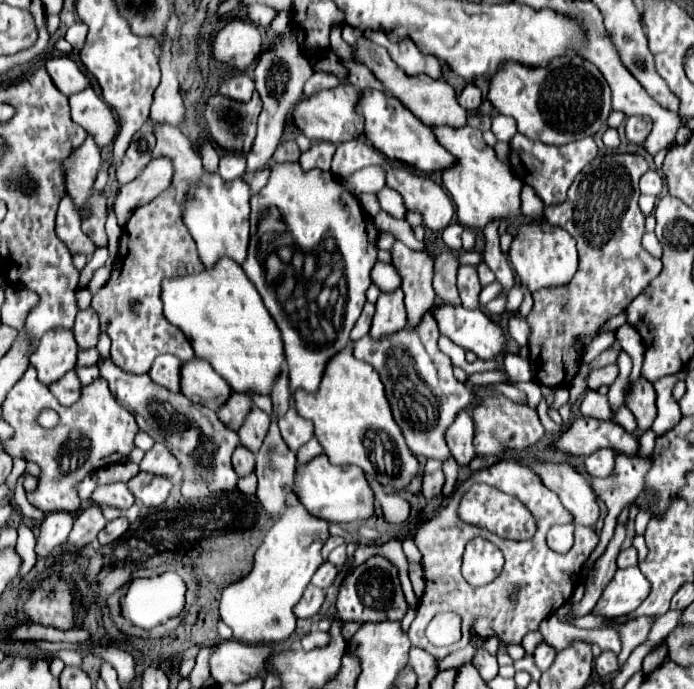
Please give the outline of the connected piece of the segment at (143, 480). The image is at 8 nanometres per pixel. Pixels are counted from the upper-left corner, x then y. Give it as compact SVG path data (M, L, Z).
M140 472L128 482L128 488L144 506L162 506L170 494L172 482L166 476Z

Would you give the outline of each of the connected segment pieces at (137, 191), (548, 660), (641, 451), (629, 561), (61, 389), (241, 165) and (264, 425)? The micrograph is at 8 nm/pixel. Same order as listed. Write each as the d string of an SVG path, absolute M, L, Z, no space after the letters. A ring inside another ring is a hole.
M160 156L160 158L154 158L136 180L124 184L114 202L114 214L118 218L118 224L124 226L136 206L164 192L170 186L172 174L174 174L172 160Z
M542 642L542 644L536 648L536 652L534 652L534 660L536 660L536 664L538 664L538 668L540 668L542 672L550 668L550 664L554 662L554 658L556 658L556 650L554 650L552 646L548 646L546 642Z
M651 429L643 433L639 438L638 456L646 457L651 455L655 446L656 437L656 434Z
M634 546L624 548L618 556L618 568L628 568L628 566L636 566L638 564L638 552Z
M70 370L60 382L52 384L50 392L58 398L60 404L72 406L72 404L78 402L78 398L80 398L80 388L82 388L82 384L80 384L80 380L78 380L78 376L76 376L76 370Z
M222 154L220 158L220 168L218 168L218 174L224 178L224 180L234 180L234 178L240 178L246 170L246 156L244 154Z
M254 408L244 426L238 430L238 436L240 436L240 444L246 446L250 452L256 454L256 450L260 450L266 434L268 434L268 426L270 426L270 416L258 408Z

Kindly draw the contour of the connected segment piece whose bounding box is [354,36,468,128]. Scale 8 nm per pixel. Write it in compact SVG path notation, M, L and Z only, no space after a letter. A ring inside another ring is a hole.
M364 36L354 44L354 50L356 50L356 58L368 66L386 86L386 90L396 96L404 106L410 108L412 114L416 114L426 126L450 126L450 128L460 128L460 126L466 126L466 116L468 112L458 104L456 100L456 92L454 88L444 82L444 80L434 80L426 74L418 74L418 76L406 76L388 56L388 52L378 46L378 44L372 44L370 40L366 40Z

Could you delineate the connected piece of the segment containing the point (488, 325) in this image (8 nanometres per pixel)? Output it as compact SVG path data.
M440 302L434 318L440 334L448 336L464 350L474 352L480 360L494 360L506 352L506 332L482 310L468 310L464 306Z

